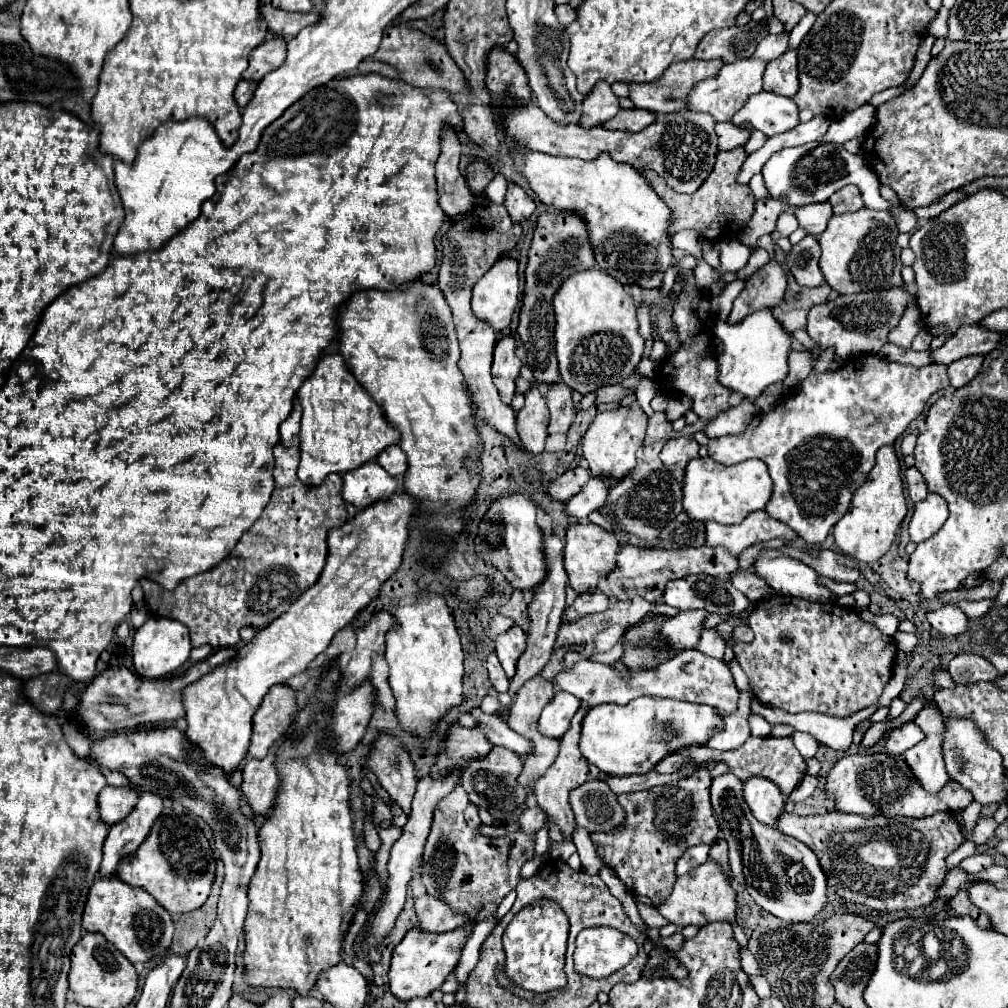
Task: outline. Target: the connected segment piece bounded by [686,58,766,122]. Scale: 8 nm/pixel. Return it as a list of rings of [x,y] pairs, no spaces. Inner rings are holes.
[[[746,58],[742,62],[724,64],[722,70],[714,78],[706,78],[692,88],[692,92],[686,98],[686,106],[694,112],[710,114],[716,122],[732,120],[732,116],[746,104],[746,98],[750,94],[756,94],[756,92],[762,90],[764,70],[766,70],[766,62],[762,62],[758,58]]]

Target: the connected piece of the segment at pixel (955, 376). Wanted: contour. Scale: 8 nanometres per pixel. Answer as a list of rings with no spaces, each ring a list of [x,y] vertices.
[[[968,356],[968,358],[962,358],[962,360],[956,360],[948,366],[948,376],[950,376],[950,388],[956,390],[956,388],[962,388],[966,386],[980,370],[982,366],[982,356]]]

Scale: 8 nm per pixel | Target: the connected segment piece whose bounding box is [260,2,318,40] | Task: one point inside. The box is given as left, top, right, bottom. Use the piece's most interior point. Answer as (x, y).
(287, 24)

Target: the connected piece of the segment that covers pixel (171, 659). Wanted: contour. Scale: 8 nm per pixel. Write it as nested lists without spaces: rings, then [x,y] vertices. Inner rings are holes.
[[[150,618],[144,626],[140,626],[134,634],[132,660],[134,668],[144,678],[162,678],[166,674],[176,672],[190,658],[190,638],[186,626],[172,618]]]

